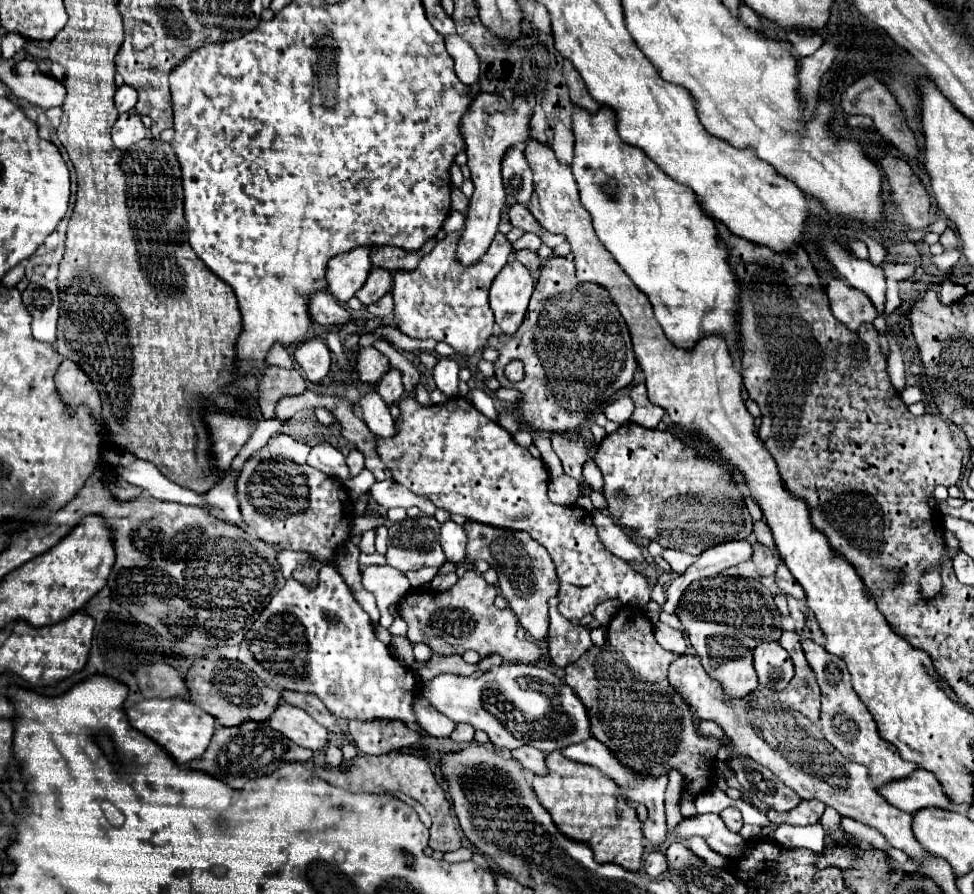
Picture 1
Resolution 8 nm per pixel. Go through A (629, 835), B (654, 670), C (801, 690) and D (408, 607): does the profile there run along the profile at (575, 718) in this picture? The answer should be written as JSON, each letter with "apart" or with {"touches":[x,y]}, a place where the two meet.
{"A":{"touches":[553,750]},"B":{"touches":[582,702]},"C":"apart","D":{"touches":[522,663]}}

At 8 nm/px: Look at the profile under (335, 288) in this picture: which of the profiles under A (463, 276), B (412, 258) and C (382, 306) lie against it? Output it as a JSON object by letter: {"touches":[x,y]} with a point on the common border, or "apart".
{"A":{"touches":[364,281]},"B":{"touches":[371,257]},"C":"apart"}

